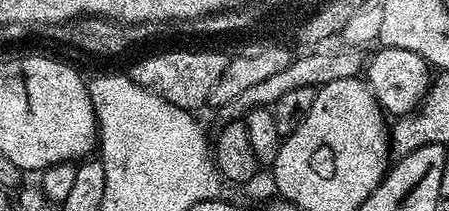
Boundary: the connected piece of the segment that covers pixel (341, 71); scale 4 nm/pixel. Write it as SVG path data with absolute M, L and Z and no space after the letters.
M344 48L346 50L338 50L335 54L302 54L293 57L286 68L276 72L273 76L268 76L263 83L257 83L253 87L249 87L247 91L240 92L236 99L230 100L228 104L217 107L218 124L226 125L228 123L241 121L246 114L256 107L273 107L276 100L280 100L280 96L284 96L284 92L292 92L292 88L304 88L313 86L327 86L332 84L332 80L348 80L349 78L359 77L363 73L364 67L368 61L367 55L361 54L362 50L358 48Z

